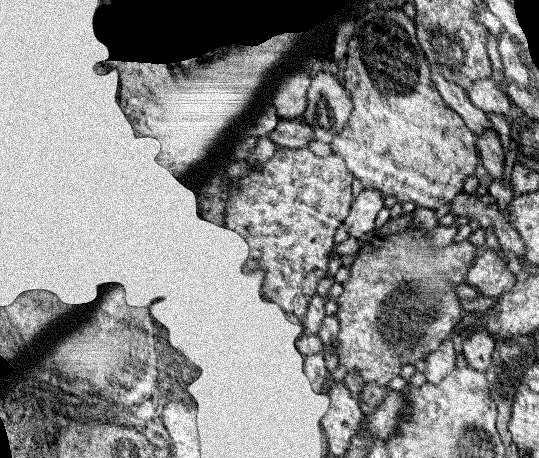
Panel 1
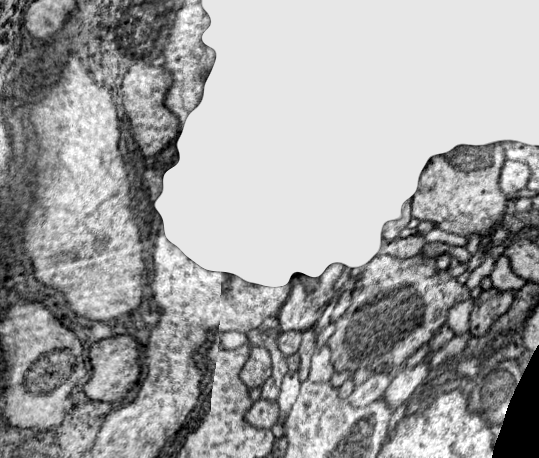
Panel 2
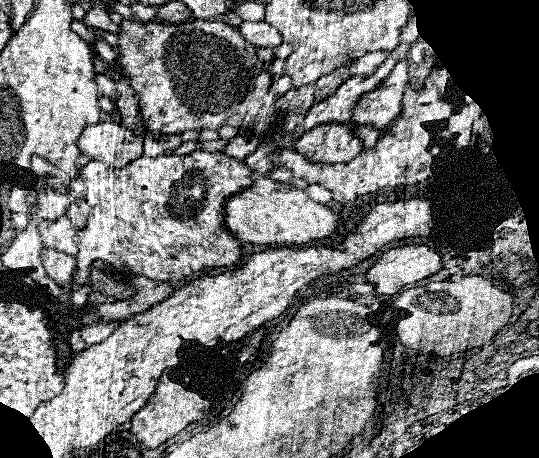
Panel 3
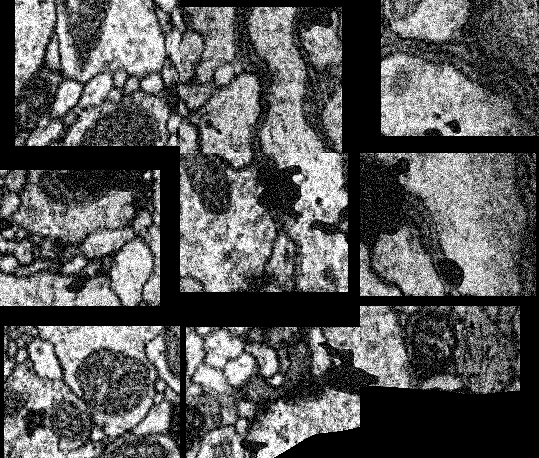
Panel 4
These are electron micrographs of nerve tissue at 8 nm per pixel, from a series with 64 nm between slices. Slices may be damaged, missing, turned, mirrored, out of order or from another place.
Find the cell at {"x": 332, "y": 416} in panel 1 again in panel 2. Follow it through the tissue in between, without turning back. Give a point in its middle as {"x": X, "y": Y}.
{"x": 260, "y": 367}

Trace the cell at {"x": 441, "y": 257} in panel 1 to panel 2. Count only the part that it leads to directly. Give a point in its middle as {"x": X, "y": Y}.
{"x": 444, "y": 335}

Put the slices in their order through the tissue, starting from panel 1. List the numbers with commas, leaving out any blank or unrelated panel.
1, 3, 4, 2

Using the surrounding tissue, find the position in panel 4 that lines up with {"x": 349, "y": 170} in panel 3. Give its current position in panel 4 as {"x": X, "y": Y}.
{"x": 213, "y": 39}

